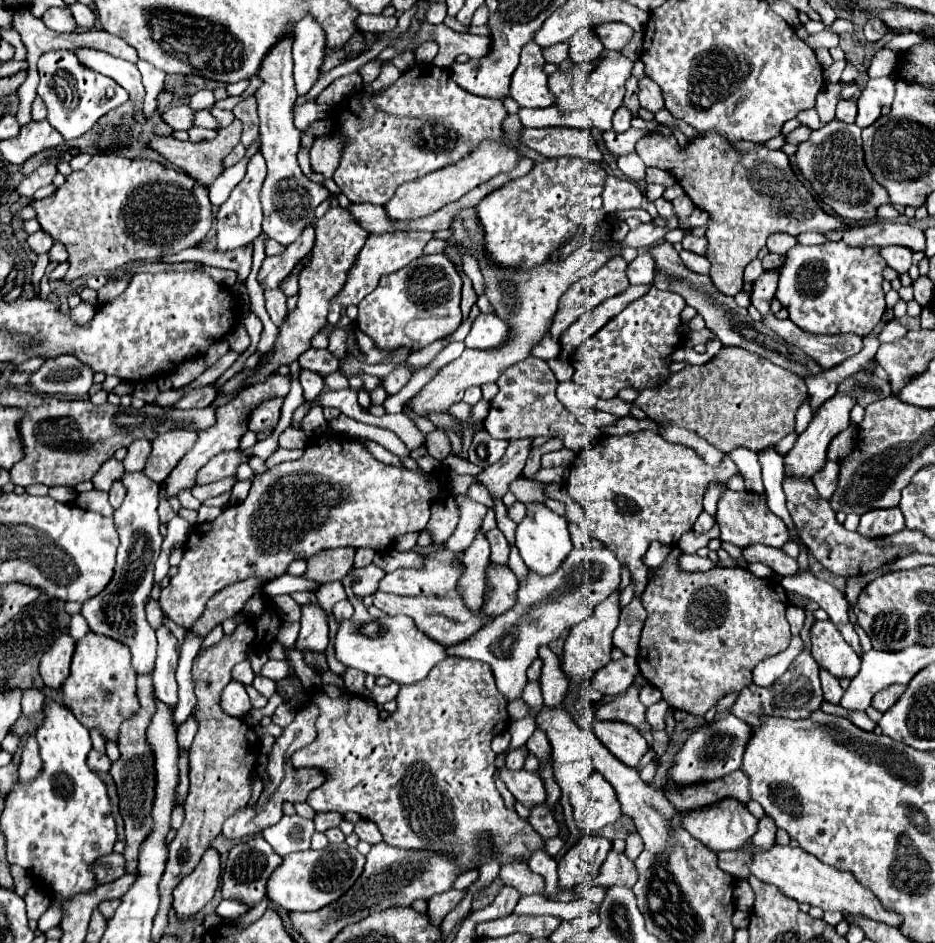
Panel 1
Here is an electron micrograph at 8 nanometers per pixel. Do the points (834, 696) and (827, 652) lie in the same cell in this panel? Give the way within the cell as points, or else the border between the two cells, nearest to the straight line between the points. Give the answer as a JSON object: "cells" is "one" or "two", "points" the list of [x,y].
{"cells":"two","points":[[820,667],[822,667],[822,669],[826,669],[828,673],[831,673],[832,675],[834,675],[834,677],[840,679]]}

